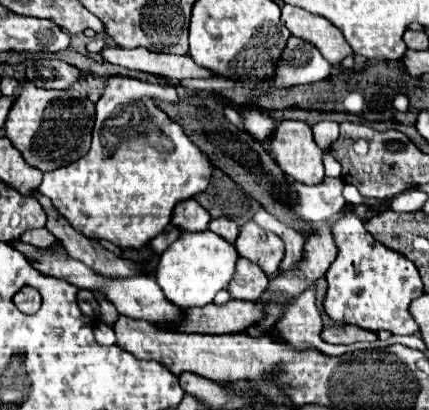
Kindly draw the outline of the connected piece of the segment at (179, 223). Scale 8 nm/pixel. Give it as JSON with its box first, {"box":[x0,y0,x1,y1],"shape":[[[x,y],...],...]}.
{"box":[171,199,211,233],"shape":[[[195,199],[179,203],[173,209],[173,219],[171,219],[171,223],[175,227],[179,227],[181,231],[191,231],[191,233],[207,231],[209,229],[209,221],[211,221],[209,211],[205,211]]]}

